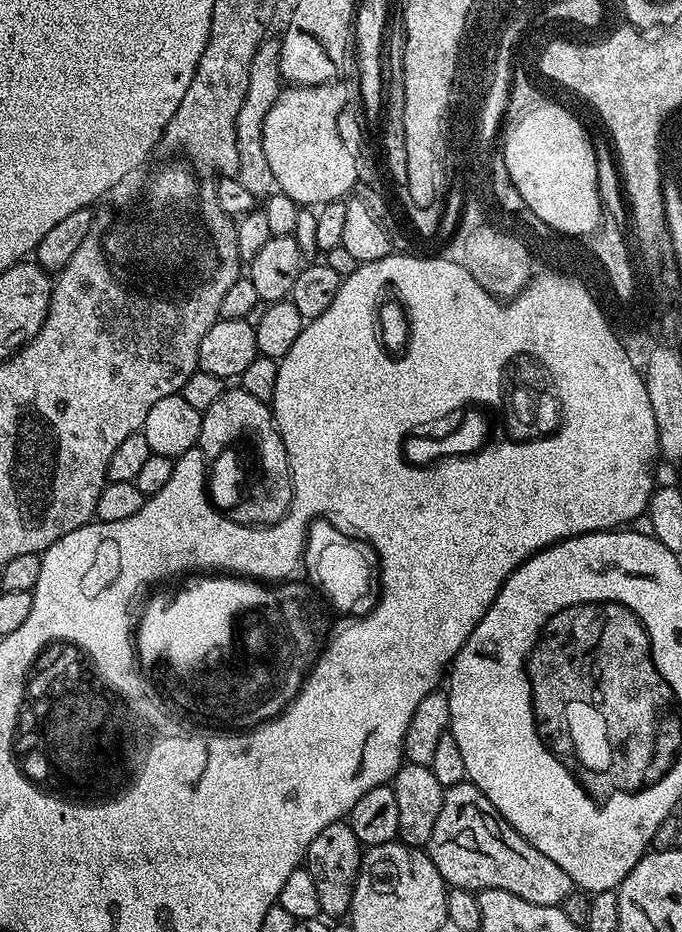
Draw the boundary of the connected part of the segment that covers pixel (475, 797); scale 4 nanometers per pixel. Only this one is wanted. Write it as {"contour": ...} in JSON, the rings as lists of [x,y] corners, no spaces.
{"contour":[[[463,782],[445,787],[442,798],[442,810],[438,810],[438,822],[434,822],[434,834],[426,845],[426,851],[438,866],[438,874],[442,874],[444,883],[454,888],[465,888],[468,892],[481,892],[487,888],[510,890],[510,894],[518,894],[518,898],[526,898],[526,902],[534,902],[538,906],[560,906],[564,899],[573,891],[574,885],[570,874],[562,870],[555,862],[550,862],[542,850],[534,850],[522,834],[512,831],[500,813],[471,782]]]}

